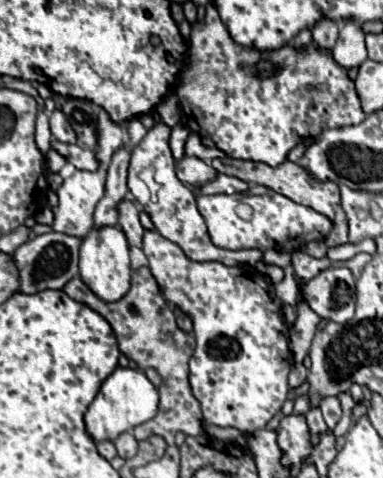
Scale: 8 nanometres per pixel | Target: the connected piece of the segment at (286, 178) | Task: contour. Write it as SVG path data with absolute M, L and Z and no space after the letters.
M226 158L224 160L212 160L212 166L220 172L220 174L228 174L228 176L236 176L248 184L260 184L260 186L266 186L274 192L280 192L284 196L288 196L290 200L298 202L298 204L304 204L304 206L310 206L314 208L316 212L320 214L326 214L328 218L334 220L334 230L326 236L326 244L332 248L332 246L340 246L340 244L346 244L346 218L342 214L342 206L340 206L340 190L334 182L314 182L314 178L310 178L310 174L306 174L306 170L302 170L302 166L294 164L294 162L282 162L280 166L272 168L264 162L242 162L242 160L234 160L234 158Z

